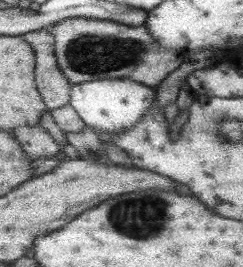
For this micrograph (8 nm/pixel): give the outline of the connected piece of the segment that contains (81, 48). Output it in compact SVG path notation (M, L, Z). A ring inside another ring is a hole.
M70 18L60 21L60 24L52 27L51 31L56 37L56 55L60 67L72 84L104 79L132 79L157 89L172 72L180 69L185 61L185 56L180 55L176 49L166 49L160 41L156 41L152 35L152 29L147 24L132 27L112 20Z

